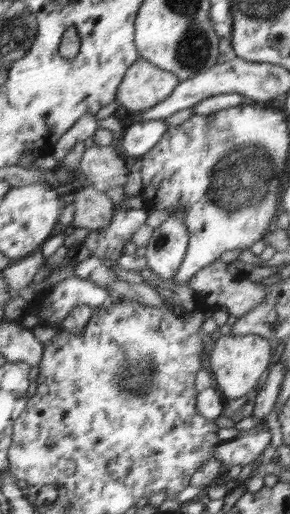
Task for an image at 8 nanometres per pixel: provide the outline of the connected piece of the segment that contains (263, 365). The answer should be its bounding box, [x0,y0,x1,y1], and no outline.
[209,334,271,400]

